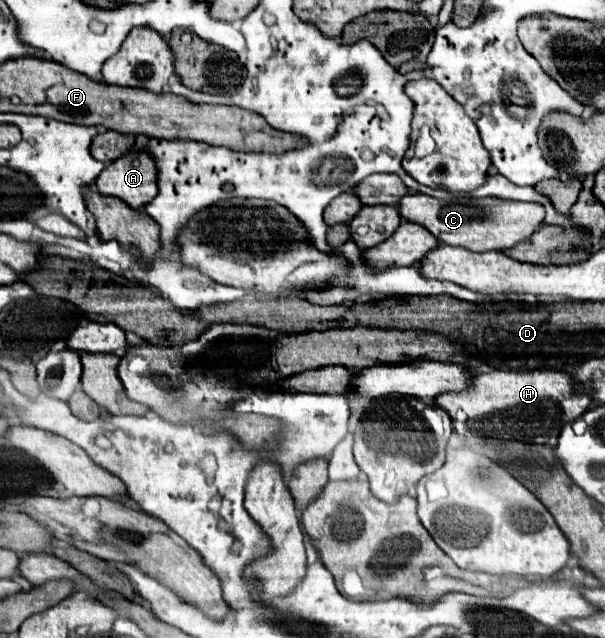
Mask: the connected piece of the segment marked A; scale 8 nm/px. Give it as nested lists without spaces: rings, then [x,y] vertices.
[[[129,152],[123,158],[107,164],[97,176],[99,194],[117,196],[133,210],[143,208],[157,194],[157,170],[145,152]]]

